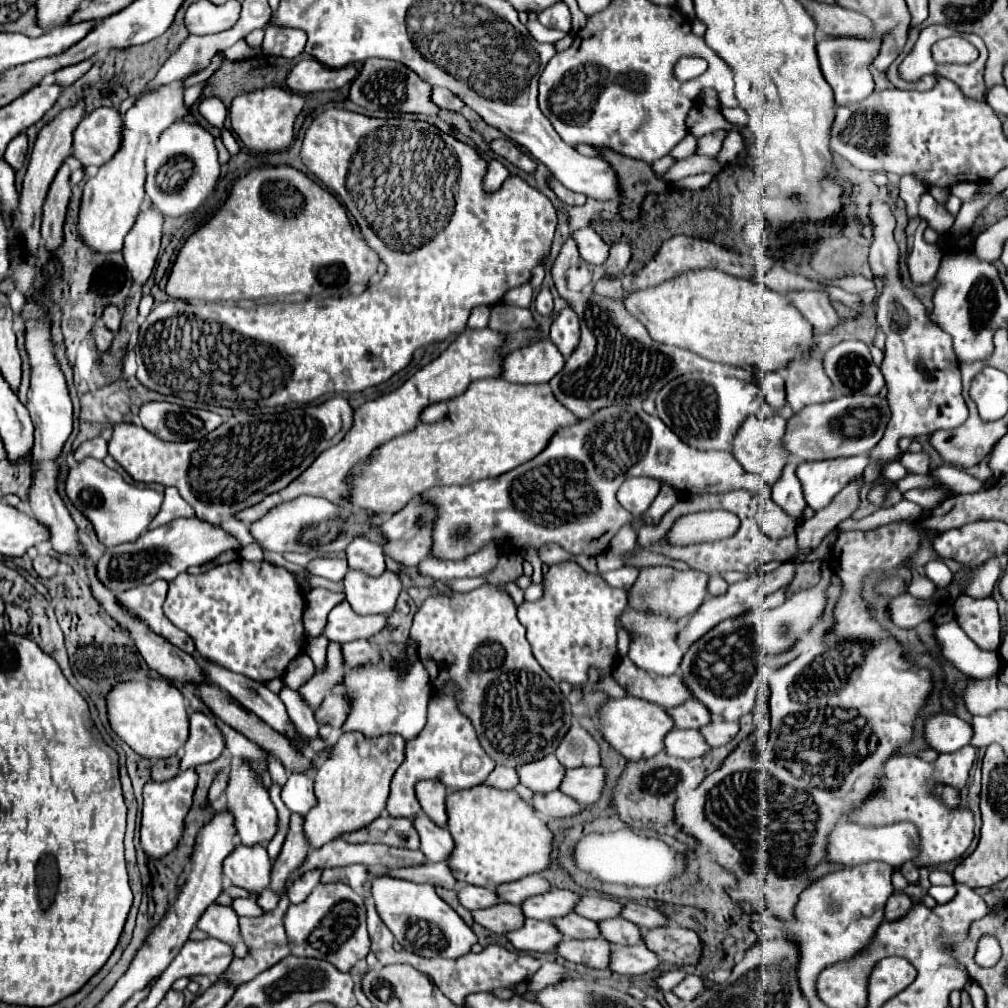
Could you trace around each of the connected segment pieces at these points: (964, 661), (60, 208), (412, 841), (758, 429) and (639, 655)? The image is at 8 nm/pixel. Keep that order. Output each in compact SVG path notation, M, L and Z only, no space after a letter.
M955 621L937 625L935 635L941 643L943 657L951 661L959 671L975 679L989 679L999 673L1001 669L999 653L979 649Z
M63 163L49 187L49 193L47 193L47 199L43 205L41 237L49 251L53 251L53 247L59 247L59 243L63 239L63 221L65 221L67 203L71 197L69 175L71 175L71 169L67 163Z
M379 817L363 831L355 831L353 835L343 835L343 839L351 843L383 843L389 847L405 847L419 849L419 833L413 825L413 819L395 819L395 817Z
M751 415L751 417L745 419L743 427L737 431L737 435L733 439L735 459L739 459L739 463L743 463L743 467L749 473L755 473L757 477L761 477L761 481L769 487L775 481L779 481L783 467L791 461L791 453L783 445L785 429L787 429L787 421L781 415L775 415L771 419L757 419L755 415Z
M631 607L625 609L619 623L631 635L631 645L629 645L627 657L635 663L635 667L639 667L643 671L651 671L655 675L673 675L679 669L679 663L683 659L683 651L675 643L675 631L679 631L681 625L675 625L675 621L665 619L665 617L657 617L653 613L643 615Z

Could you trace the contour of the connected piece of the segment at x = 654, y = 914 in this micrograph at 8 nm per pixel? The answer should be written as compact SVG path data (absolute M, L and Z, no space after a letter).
M633 901L625 903L625 909L623 909L623 915L621 917L625 917L625 919L633 921L635 925L643 927L643 931L669 925L669 919L661 911L657 911L655 907L649 907L649 905L633 903Z

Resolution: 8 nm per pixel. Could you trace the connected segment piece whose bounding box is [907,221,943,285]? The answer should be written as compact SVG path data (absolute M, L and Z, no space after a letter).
M921 221L917 231L915 231L915 245L913 251L907 259L907 267L909 267L909 277L915 285L925 285L929 281L935 279L939 263L941 263L941 249L937 245L929 245L923 239L923 231L927 229L927 223Z

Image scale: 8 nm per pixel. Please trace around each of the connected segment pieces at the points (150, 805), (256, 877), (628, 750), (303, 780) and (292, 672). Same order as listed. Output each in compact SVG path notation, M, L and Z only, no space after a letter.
M187 769L175 779L165 783L145 783L143 787L143 819L141 819L141 847L151 859L161 859L171 853L183 837L185 817L193 803L193 791L197 787L197 773Z
M237 843L223 861L223 873L233 885L245 887L257 897L269 887L271 859L263 845Z
M625 697L625 699L609 699L603 703L601 713L599 713L599 721L603 723L603 737L609 741L611 747L615 747L627 761L639 761L639 759L647 759L653 757L661 751L665 751L665 735L675 729L673 719L669 717L669 713L645 699L637 699L637 697Z
M289 775L287 783L281 791L283 803L299 815L307 815L315 807L315 793L313 793L313 777L311 775Z
M299 653L299 655L287 665L287 673L283 675L283 683L287 683L287 687L291 687L291 689L299 689L299 687L305 685L313 675L315 675L315 665L313 665L311 657L305 655L305 653Z

